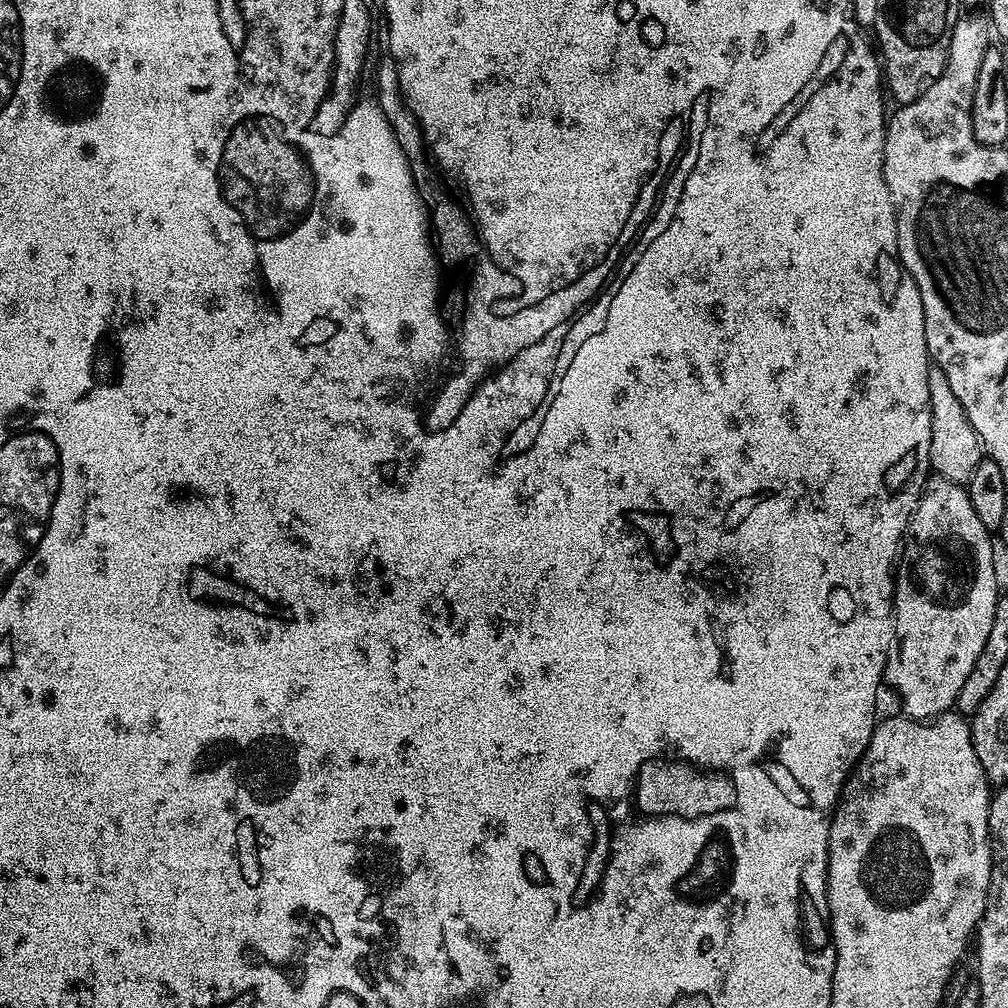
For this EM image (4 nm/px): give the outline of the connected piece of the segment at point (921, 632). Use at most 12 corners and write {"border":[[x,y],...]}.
{"border":[[933,475],[894,577],[884,680],[955,709],[994,626],[967,487]]}

